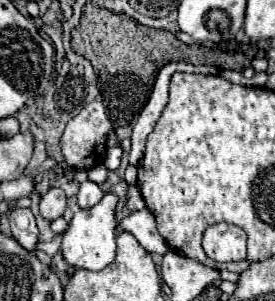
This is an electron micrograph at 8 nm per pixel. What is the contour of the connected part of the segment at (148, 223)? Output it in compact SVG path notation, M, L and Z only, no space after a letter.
M147 208L141 212L127 214L123 220L117 222L117 230L133 234L147 252L159 252L159 254L169 252L167 242L159 236L155 228L155 216Z

